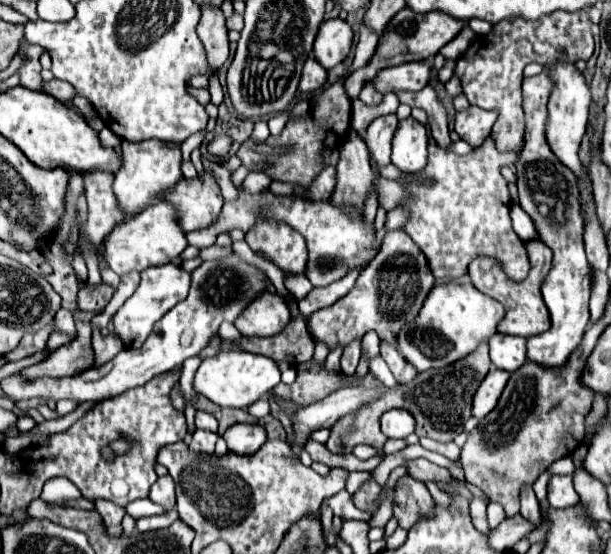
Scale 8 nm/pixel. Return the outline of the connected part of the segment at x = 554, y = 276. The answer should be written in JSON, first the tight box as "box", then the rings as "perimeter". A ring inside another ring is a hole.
{"box":[515,70,591,368],"perimeter":[[[547,70],[523,78],[523,112],[525,112],[525,140],[521,154],[515,162],[519,206],[531,216],[539,238],[551,248],[553,264],[543,280],[541,294],[551,316],[551,328],[527,340],[527,356],[537,364],[559,368],[565,364],[569,354],[579,346],[583,332],[589,324],[589,290],[591,290],[591,268],[583,250],[583,216],[579,212],[579,188],[577,176],[565,168],[545,138],[547,124],[547,98],[553,88]]]}

